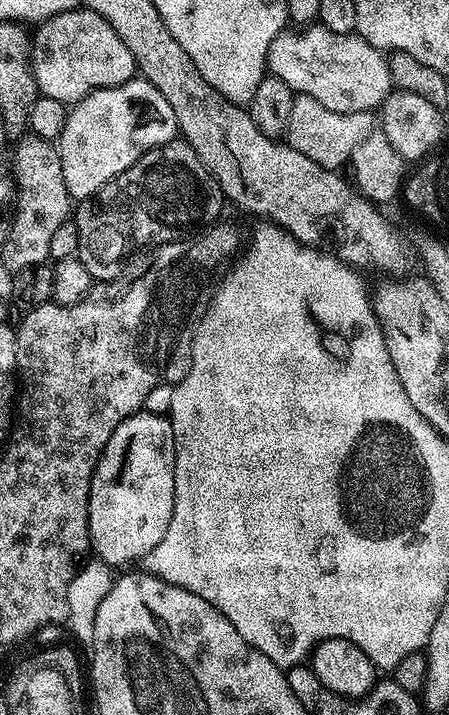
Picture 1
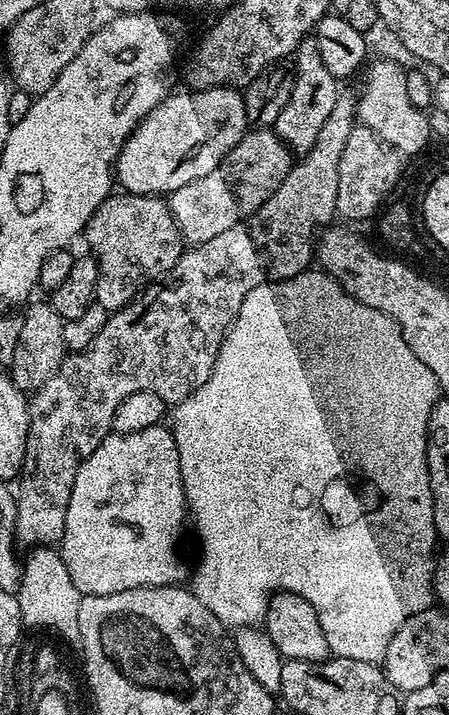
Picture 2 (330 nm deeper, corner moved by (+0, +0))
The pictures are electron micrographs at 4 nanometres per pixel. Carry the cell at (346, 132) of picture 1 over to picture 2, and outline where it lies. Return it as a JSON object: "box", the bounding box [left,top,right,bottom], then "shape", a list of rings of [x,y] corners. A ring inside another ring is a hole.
{"box":[167,130,294,245],"shape":[[[249,130],[226,154],[226,158],[206,178],[186,182],[167,197],[168,208],[181,237],[189,245],[210,242],[218,234],[230,230],[239,220],[254,214],[278,190],[294,163],[293,153],[287,144],[272,130]]]}

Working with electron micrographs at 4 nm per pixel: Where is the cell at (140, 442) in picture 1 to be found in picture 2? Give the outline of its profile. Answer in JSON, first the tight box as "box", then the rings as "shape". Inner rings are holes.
{"box":[58,424,189,596],"shape":[[[156,424],[133,433],[113,431],[98,446],[98,450],[82,462],[74,478],[74,490],[70,490],[70,506],[66,510],[64,537],[58,541],[58,551],[81,596],[179,585],[183,581],[180,579],[186,576],[186,568],[184,572],[184,564],[180,561],[180,535],[189,516],[178,446],[172,437],[171,427]]]}

